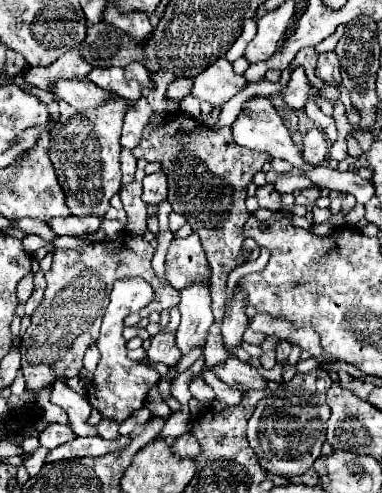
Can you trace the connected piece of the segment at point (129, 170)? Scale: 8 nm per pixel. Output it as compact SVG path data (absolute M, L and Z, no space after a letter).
M123 148L121 152L121 172L123 172L123 184L129 184L135 178L137 170L137 158L131 154L131 150Z

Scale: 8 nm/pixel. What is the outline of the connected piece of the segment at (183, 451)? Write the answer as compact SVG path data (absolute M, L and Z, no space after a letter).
M187 432L187 434L183 434L175 440L173 452L179 454L179 456L193 456L195 458L195 456L201 454L201 446L199 446L197 438L191 432Z

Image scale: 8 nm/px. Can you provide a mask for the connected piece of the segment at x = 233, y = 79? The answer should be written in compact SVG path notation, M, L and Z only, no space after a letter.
M219 58L213 66L195 76L191 94L213 106L221 106L237 92L241 92L247 84L249 82L243 76L233 72L233 66L225 58Z

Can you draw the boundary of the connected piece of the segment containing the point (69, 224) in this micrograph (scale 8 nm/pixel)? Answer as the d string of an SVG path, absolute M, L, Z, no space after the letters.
M67 216L67 218L53 218L51 222L47 222L47 226L57 234L57 236L79 236L79 234L89 234L95 232L101 224L101 218L77 218L77 216Z

